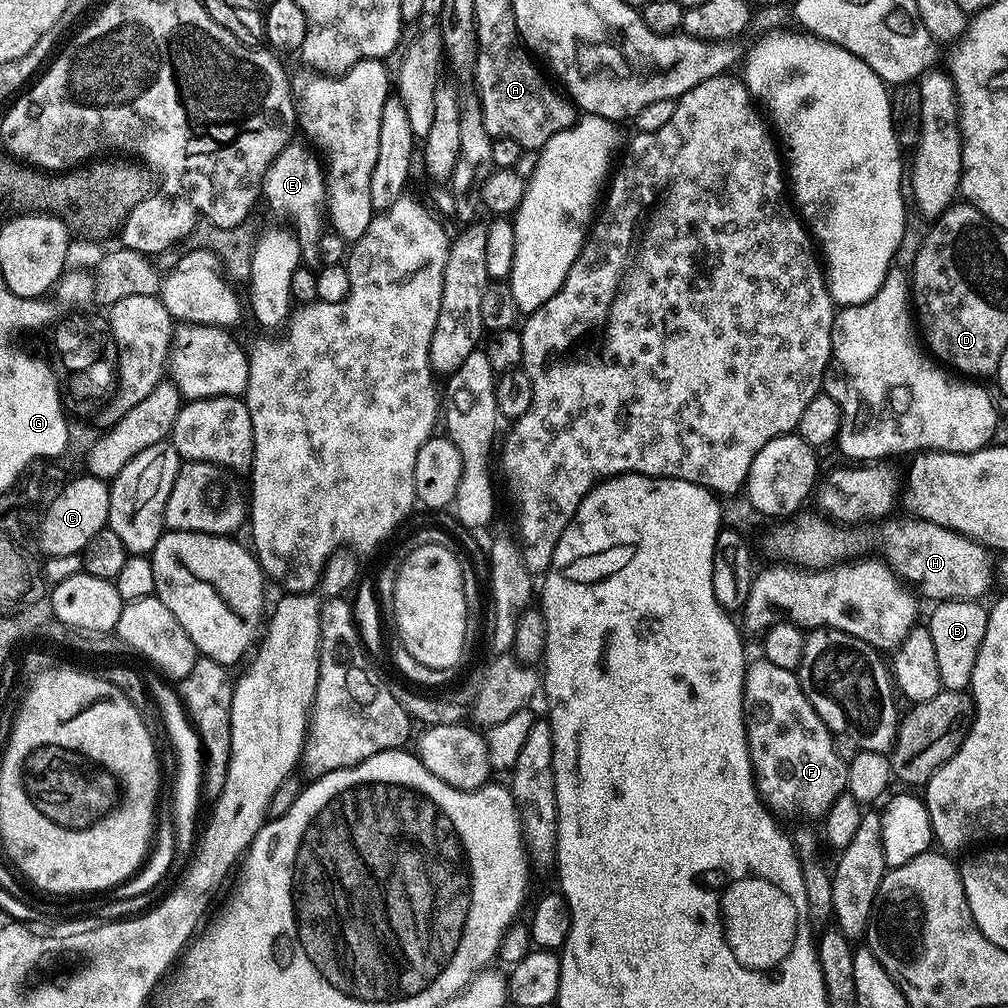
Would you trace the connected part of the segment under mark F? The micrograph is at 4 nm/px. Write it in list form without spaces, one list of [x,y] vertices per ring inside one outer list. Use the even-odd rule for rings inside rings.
[[[763,658],[749,663],[744,669],[744,725],[748,735],[748,749],[752,759],[752,772],[756,776],[756,788],[765,803],[773,810],[801,808],[809,818],[823,817],[837,797],[845,793],[840,785],[840,768],[846,763],[836,749],[833,733],[822,722],[814,706],[806,698],[795,671],[774,666]]]

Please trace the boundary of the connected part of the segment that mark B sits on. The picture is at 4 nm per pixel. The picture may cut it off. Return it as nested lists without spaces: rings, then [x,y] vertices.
[[[942,600],[935,605],[932,617],[926,620],[930,630],[930,638],[934,638],[934,654],[938,658],[938,674],[941,689],[950,692],[963,692],[971,685],[974,662],[978,658],[978,650],[982,646],[982,638],[986,638],[986,622],[988,608],[980,600]]]

